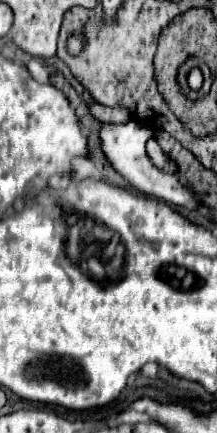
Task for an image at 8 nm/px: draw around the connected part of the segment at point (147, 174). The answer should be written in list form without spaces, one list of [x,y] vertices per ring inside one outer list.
[[[130,120],[126,124],[112,124],[112,126],[104,126],[100,130],[100,140],[102,140],[102,150],[104,154],[108,156],[108,160],[112,162],[112,166],[144,196],[150,196],[150,198],[156,198],[156,200],[162,200],[166,204],[174,204],[174,206],[186,206],[186,204],[194,204],[196,208],[200,208],[200,200],[194,196],[194,190],[188,188],[188,184],[178,178],[178,176],[172,176],[164,170],[158,170],[154,168],[154,164],[150,162],[146,150],[144,150],[144,144],[146,140],[154,138],[154,132],[146,126],[142,126],[140,122],[136,120]]]

